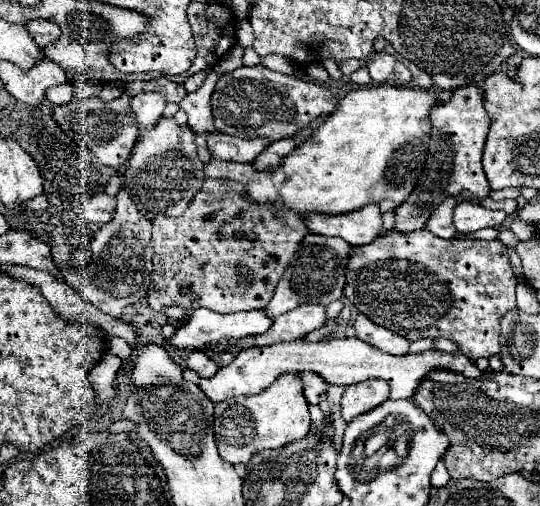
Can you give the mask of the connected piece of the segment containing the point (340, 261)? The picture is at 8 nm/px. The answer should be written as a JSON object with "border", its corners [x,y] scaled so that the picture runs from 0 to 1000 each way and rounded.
{"border":[[[569,462],[539,510],[528,542],[520,545],[506,593],[494,601],[494,621],[502,628],[513,628],[517,621],[528,621],[557,601],[594,601],[606,605],[617,593],[628,593],[635,585],[639,569],[639,545],[643,545],[643,514],[646,514],[650,486],[639,474],[628,470],[606,470],[591,462]]]}

